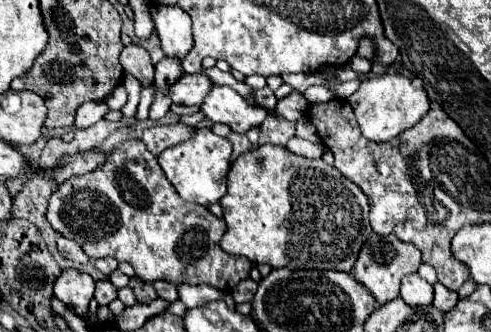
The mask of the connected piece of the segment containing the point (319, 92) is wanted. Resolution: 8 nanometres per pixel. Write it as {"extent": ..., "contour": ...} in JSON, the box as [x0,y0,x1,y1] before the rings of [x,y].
{"extent":[305,87,333,103],"contour":[[[309,87],[305,93],[305,99],[309,101],[309,103],[325,103],[325,101],[329,101],[329,99],[333,99],[333,95],[331,95],[331,91],[327,89],[327,87]]]}

